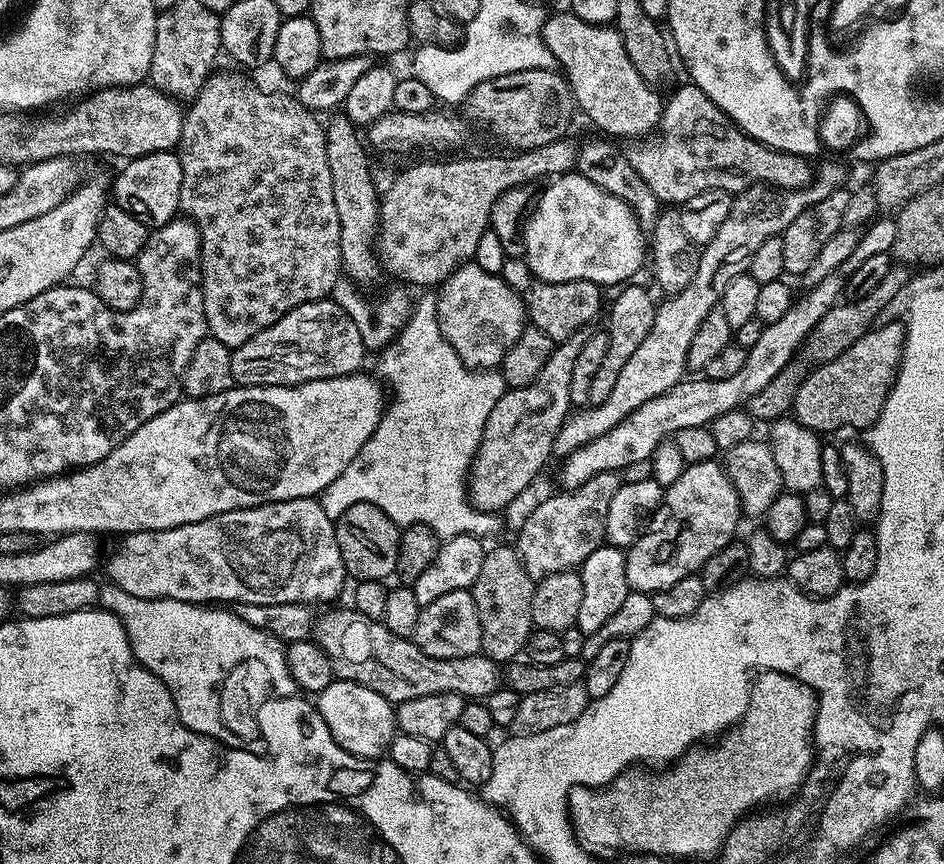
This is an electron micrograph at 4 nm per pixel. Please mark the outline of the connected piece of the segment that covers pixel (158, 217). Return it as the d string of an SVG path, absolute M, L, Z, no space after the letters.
M175 151L155 152L129 159L128 164L116 176L116 185L110 192L116 195L114 204L133 215L149 230L161 228L163 224L177 219L182 194L182 162Z

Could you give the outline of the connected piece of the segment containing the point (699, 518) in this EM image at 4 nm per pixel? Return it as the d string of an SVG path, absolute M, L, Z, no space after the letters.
M716 460L687 465L678 482L667 485L663 507L669 512L664 525L637 536L627 549L624 561L631 591L651 594L674 586L674 582L682 582L682 578L697 575L718 550L733 543L732 535L742 521L738 494Z

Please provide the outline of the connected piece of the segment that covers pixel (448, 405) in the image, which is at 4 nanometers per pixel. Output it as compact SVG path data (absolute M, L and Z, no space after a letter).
M435 295L421 296L424 297L415 301L412 314L402 330L379 353L379 375L392 383L393 392L390 403L385 407L384 416L378 422L374 434L370 434L366 446L358 450L350 466L346 466L346 470L342 470L342 474L338 474L338 478L334 478L330 486L326 486L319 502L326 514L333 518L342 515L347 508L358 502L370 502L384 511L397 526L425 524L441 538L485 534L484 532L495 530L497 517L479 512L469 504L466 473L476 457L486 418L490 418L490 410L498 406L498 398L502 398L506 391L504 374L500 370L466 367L458 354L454 354L438 326Z

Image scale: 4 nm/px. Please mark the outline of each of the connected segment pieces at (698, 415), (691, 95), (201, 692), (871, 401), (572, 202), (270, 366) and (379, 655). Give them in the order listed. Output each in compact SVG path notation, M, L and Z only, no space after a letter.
M876 218L871 221L861 231L858 246L854 246L854 254L842 262L839 271L826 274L817 284L811 285L807 289L805 296L797 295L792 301L790 310L778 318L778 322L765 324L758 342L748 349L746 362L742 362L742 370L734 374L731 378L721 380L710 380L699 378L691 380L685 378L679 380L666 394L658 394L650 398L650 402L642 402L634 414L630 414L614 430L586 442L580 448L563 457L560 468L560 480L564 483L563 487L568 490L576 489L584 483L589 482L590 478L603 472L623 473L626 466L631 466L634 462L651 460L654 450L660 445L661 441L671 437L678 430L686 430L686 426L708 426L713 420L717 420L722 414L730 410L741 407L762 386L767 386L769 382L774 382L778 374L785 366L791 362L792 357L797 355L804 339L822 322L824 315L830 311L841 299L844 292L844 281L866 258L871 258L873 254L889 254L894 246L894 234L896 233L895 219L880 220Z
M684 82L669 100L667 97L660 114L658 134L645 139L641 144L644 144L641 148L629 151L627 158L634 166L634 170L642 174L646 186L654 190L656 199L668 206L685 204L687 200L694 198L694 194L702 194L702 190L726 190L735 194L752 184L771 184L777 188L803 188L814 175L813 165L808 165L811 163L805 157L779 152L777 148L771 148L758 142L753 136L747 136L718 105L710 102L706 94L702 94L698 85L691 82Z
M111 582L101 587L98 604L103 611L113 612L118 617L126 630L136 661L168 687L180 721L203 736L213 736L231 748L241 747L235 735L223 731L220 720L217 720L217 683L241 657L263 658L276 681L277 696L290 696L297 691L284 661L281 641L269 632L242 622L235 611L220 606L187 604L181 600L134 598L134 594L126 594L126 590Z
M903 323L883 324L873 327L872 331L862 338L858 338L858 342L854 342L854 346L850 346L850 350L838 354L838 358L821 364L819 368L814 368L809 372L802 382L802 386L798 386L798 394L792 403L795 419L817 434L836 432L839 428L867 430L875 424L876 419L882 414L886 398L890 394L892 384L896 381L896 374L900 370L900 359L904 356L906 335Z
M579 174L558 176L549 184L545 192L543 189L539 193L538 203L524 226L524 256L533 277L546 282L585 280L601 286L631 281L632 275L646 264L646 232L632 207Z
M335 299L315 300L309 304L290 310L274 326L254 334L250 342L235 349L232 354L232 378L237 385L254 384L305 384L311 380L325 380L350 376L361 371L360 363L364 360L366 349L362 342L362 334L358 334L358 326L342 310Z
M345 606L333 612L324 612L315 617L311 639L332 660L332 675L338 680L353 680L362 686L370 686L382 698L386 698L393 706L406 702L410 698L422 698L426 694L446 694L456 692L465 698L487 698L502 680L502 672L497 661L489 656L477 654L466 658L430 658L407 636L399 636L391 632L381 621L366 618L366 614L358 614L355 608Z

